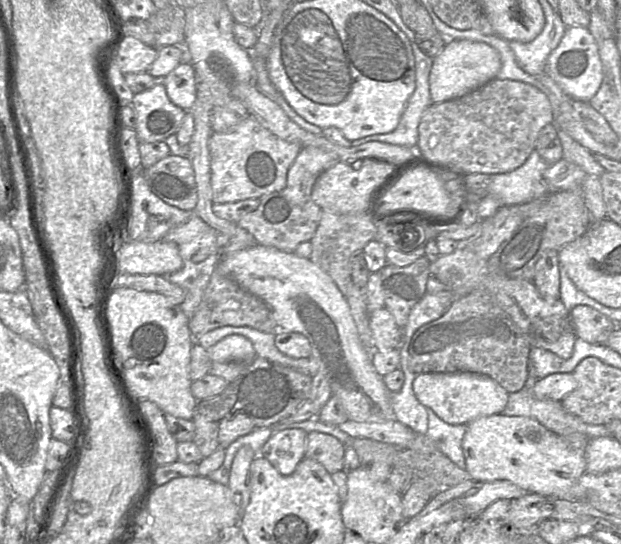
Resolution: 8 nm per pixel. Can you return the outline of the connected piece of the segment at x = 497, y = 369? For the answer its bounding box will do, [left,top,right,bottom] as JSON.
[392,290,531,434]

